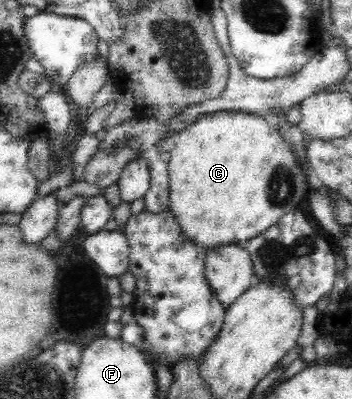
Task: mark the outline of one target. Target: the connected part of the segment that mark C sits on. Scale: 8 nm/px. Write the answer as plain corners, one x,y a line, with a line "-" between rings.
219,112
214,115
203,115
190,127
186,127
176,135
176,145
170,152
168,163
168,210
172,212
180,231
188,242
199,244
204,250
213,251
217,247
237,246
245,248
247,240
254,239
261,232
265,232
273,224
277,224
279,218
292,208
297,208
303,196
309,192
309,177
301,169
294,152
283,142
279,129
272,128
262,117
255,114
241,112

